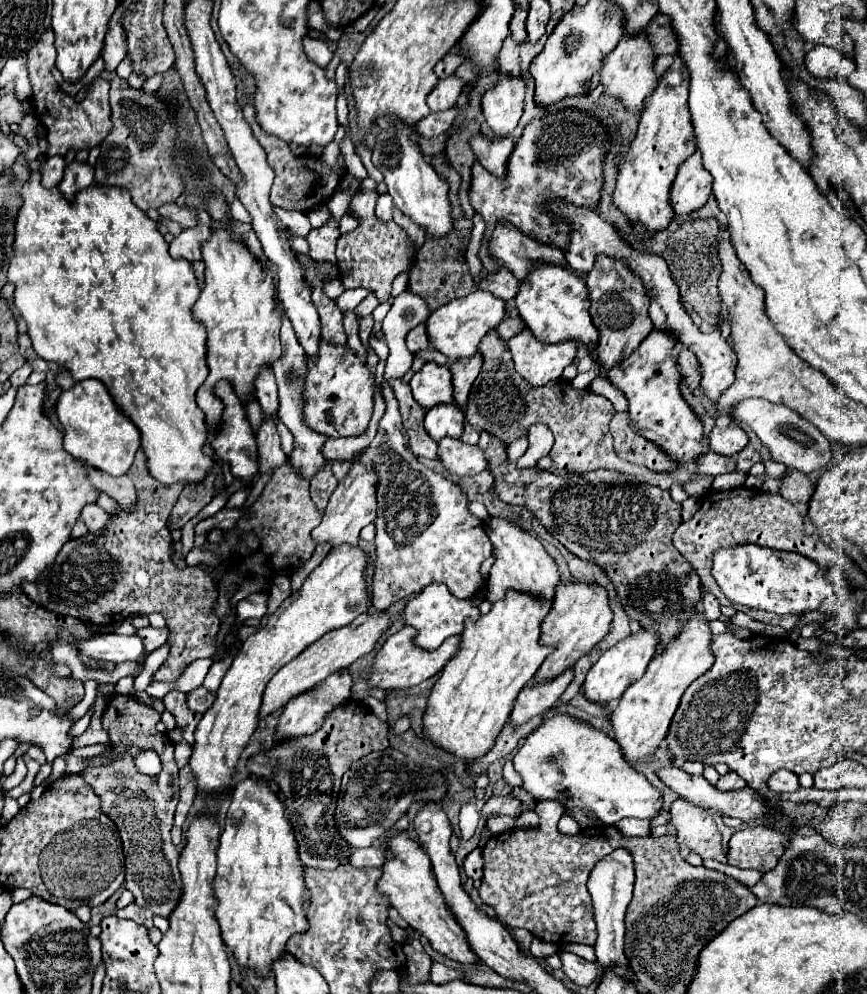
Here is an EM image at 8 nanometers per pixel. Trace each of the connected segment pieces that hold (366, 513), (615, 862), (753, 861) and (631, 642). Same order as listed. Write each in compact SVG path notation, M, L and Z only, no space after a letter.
M355 462L351 466L349 476L339 482L337 490L333 492L321 524L311 532L311 538L315 544L329 542L331 548L339 548L339 544L351 544L357 546L357 538L363 526L371 524L375 520L375 474L371 474L361 462Z
M617 848L609 856L599 860L599 864L595 864L595 868L591 870L591 876L589 876L589 882L587 882L589 894L593 898L595 922L597 922L597 932L599 932L599 938L595 942L597 960L603 966L613 966L615 972L619 976L625 976L625 978L629 976L627 958L623 954L625 910L627 910L627 904L631 902L631 896L633 896L633 882L635 882L633 856L631 856L631 852L627 852L627 848Z
M751 826L739 830L729 840L727 862L737 868L753 868L769 872L785 852L789 836L769 826Z
M641 630L639 634L631 634L627 640L621 640L619 644L615 644L613 648L609 648L607 652L601 654L601 658L591 666L583 690L585 690L585 698L589 702L595 704L609 704L613 700L619 700L623 696L623 692L643 676L647 664L651 662L653 654L655 654L655 644L657 644L657 634L649 632L649 630Z

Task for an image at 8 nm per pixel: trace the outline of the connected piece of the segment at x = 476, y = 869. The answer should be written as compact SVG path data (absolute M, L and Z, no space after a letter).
M475 848L473 852L467 854L467 858L463 862L464 872L469 878L477 880L481 878L481 872L483 872L483 858L481 858L481 848Z

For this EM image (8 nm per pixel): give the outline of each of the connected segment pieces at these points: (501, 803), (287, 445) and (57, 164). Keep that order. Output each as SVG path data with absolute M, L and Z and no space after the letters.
M491 796L483 804L481 814L485 818L495 816L495 814L509 814L509 816L513 816L513 814L517 814L517 810L519 810L519 800L517 798L513 798L513 796Z
M277 422L277 432L279 432L279 438L281 438L281 448L283 448L283 452L289 454L289 452L293 450L293 436L291 436L291 432L289 432L287 426L281 424L281 422Z
M51 156L47 158L47 162L41 166L41 174L43 174L43 186L57 186L63 178L63 170L65 170L65 158L63 156Z

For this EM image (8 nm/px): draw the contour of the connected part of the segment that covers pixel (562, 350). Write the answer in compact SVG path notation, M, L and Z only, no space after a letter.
M529 328L511 338L507 344L513 354L515 370L531 386L543 386L549 380L559 378L563 368L575 360L577 352L575 340L565 340L563 344L543 344L531 336Z

